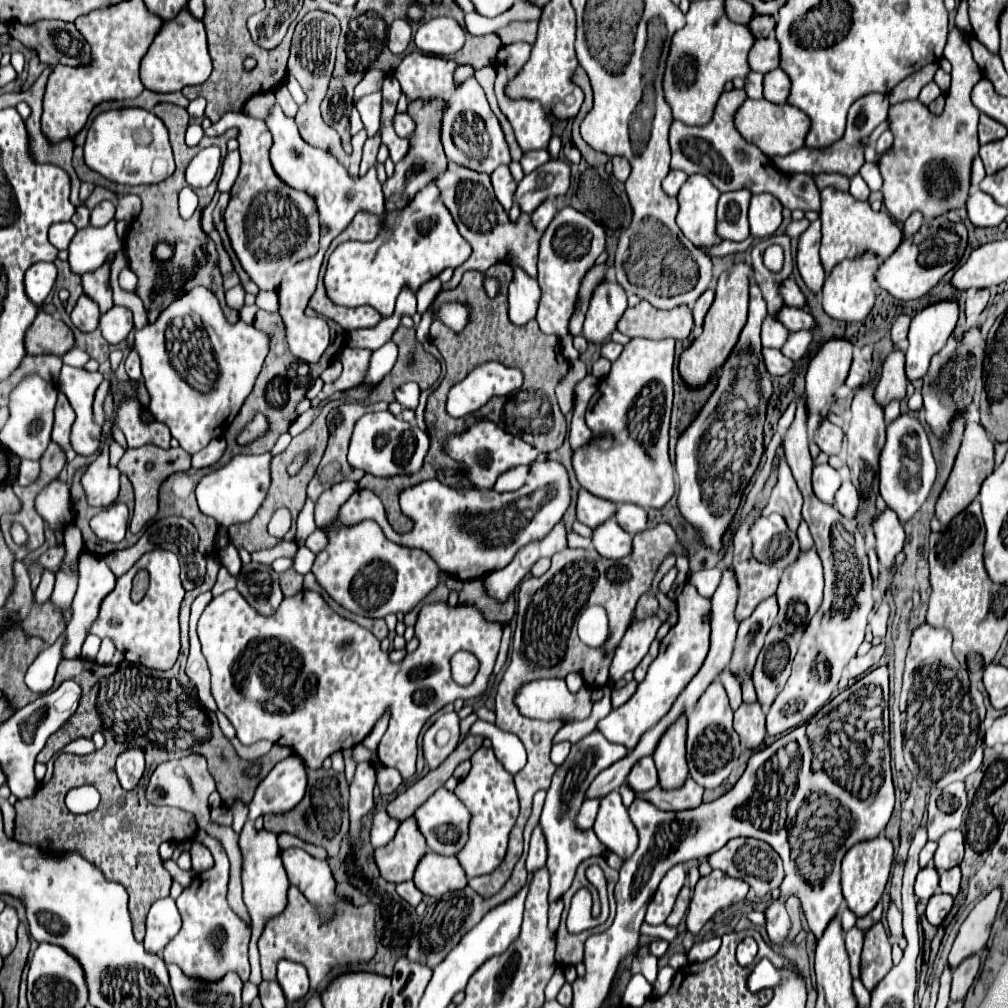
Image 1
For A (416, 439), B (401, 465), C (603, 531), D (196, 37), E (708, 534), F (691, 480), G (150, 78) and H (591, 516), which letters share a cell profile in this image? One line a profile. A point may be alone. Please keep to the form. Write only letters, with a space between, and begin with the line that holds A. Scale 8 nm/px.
A B
C
D G
E F
H

